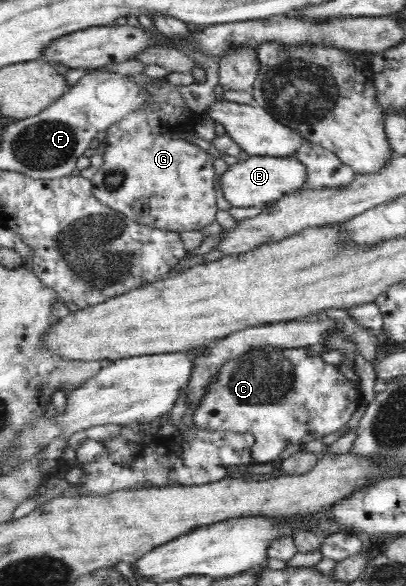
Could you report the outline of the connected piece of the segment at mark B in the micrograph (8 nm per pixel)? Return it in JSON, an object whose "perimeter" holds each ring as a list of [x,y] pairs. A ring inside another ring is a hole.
{"perimeter":[[[241,156],[236,164],[227,166],[227,170],[218,178],[223,197],[232,207],[264,207],[271,200],[278,201],[285,195],[298,192],[307,180],[307,169],[293,156]]]}

